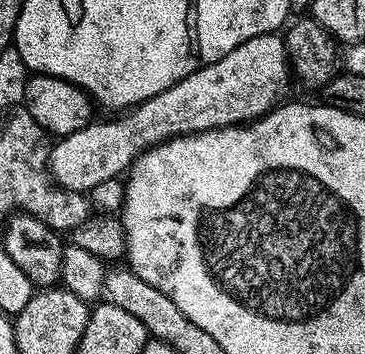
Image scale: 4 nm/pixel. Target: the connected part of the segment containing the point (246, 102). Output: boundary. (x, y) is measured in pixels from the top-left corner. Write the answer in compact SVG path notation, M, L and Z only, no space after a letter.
M278 33L261 35L259 39L240 45L228 57L184 77L184 81L172 85L172 89L142 100L127 114L131 115L126 120L100 128L87 125L61 138L50 153L49 174L63 191L93 192L96 185L121 176L148 147L179 135L246 125L262 118L267 111L275 109L290 77L292 79L291 63L283 36Z

